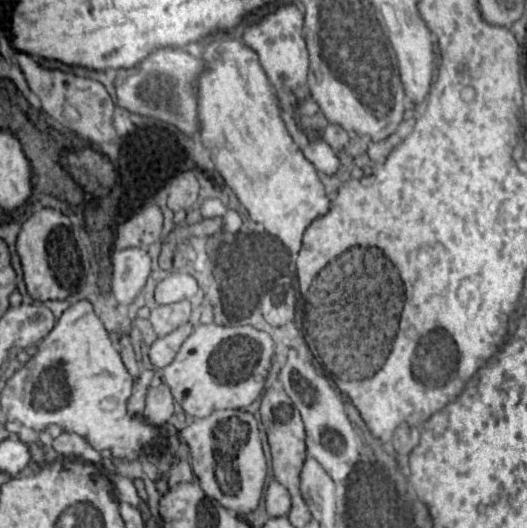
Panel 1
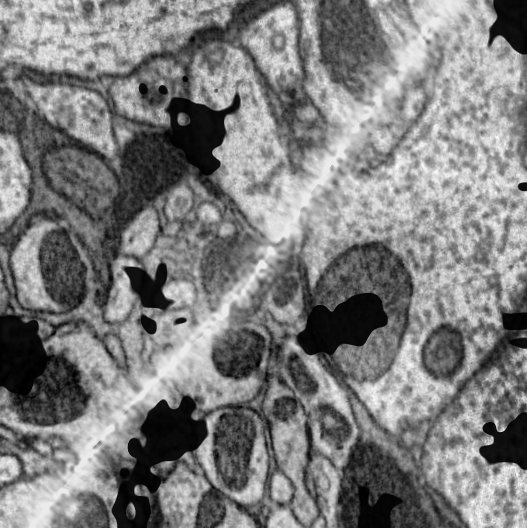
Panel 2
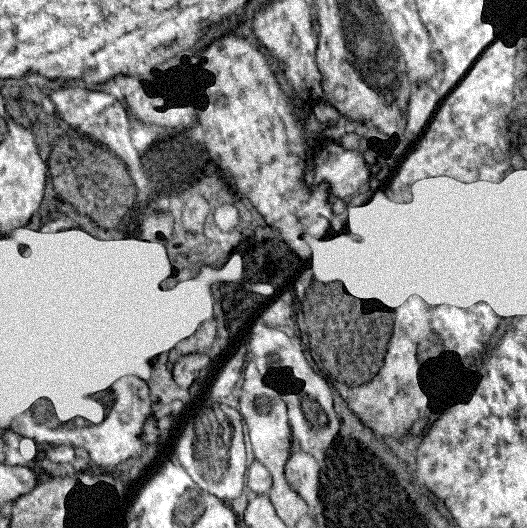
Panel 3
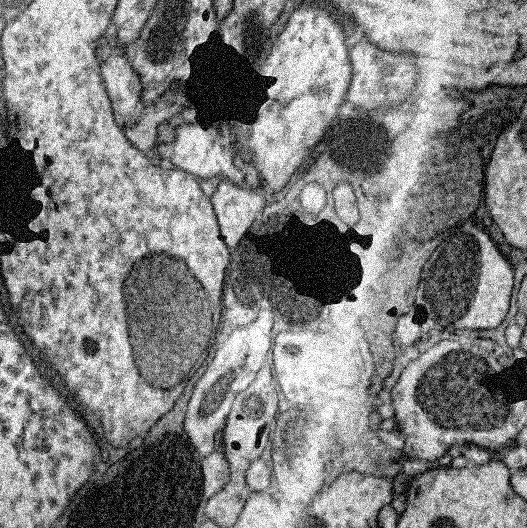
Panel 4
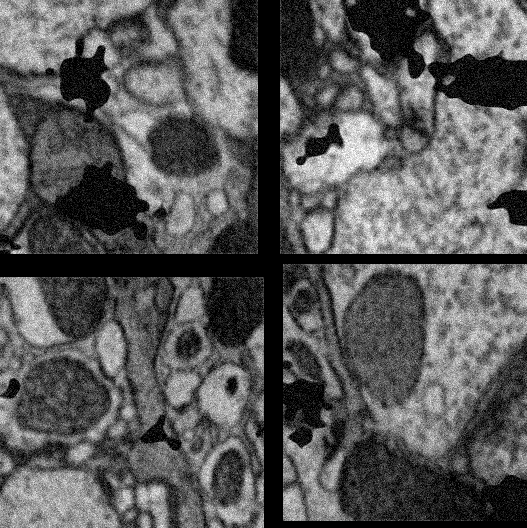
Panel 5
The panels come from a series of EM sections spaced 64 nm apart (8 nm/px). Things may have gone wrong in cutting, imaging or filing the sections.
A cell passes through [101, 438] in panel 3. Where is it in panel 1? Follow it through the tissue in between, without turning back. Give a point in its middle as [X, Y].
[76, 381]

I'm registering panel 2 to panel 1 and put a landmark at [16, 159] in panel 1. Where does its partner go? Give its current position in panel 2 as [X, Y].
[11, 166]

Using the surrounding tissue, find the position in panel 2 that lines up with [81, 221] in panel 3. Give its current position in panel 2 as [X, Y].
[69, 222]

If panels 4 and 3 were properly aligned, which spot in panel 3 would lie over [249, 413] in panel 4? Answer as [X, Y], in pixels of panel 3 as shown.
[266, 412]

